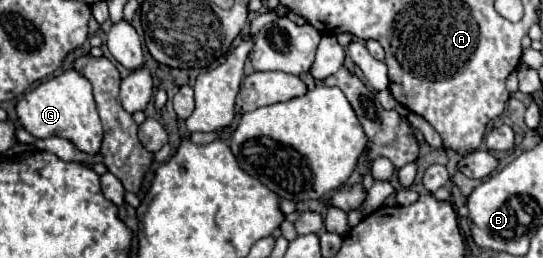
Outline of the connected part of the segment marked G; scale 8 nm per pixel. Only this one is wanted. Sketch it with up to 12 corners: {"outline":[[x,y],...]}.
{"outline":[[66,70],[26,92],[16,112],[36,138],[100,150],[92,84]]}

